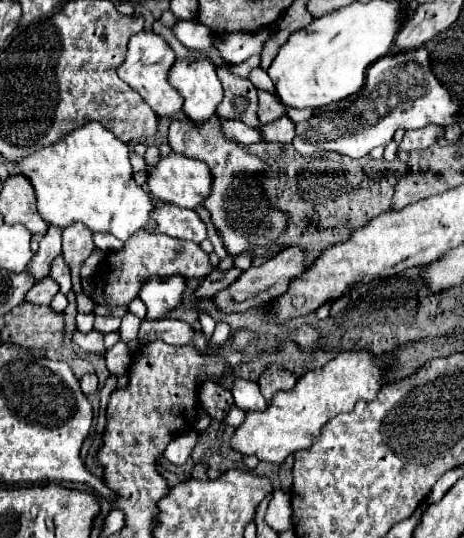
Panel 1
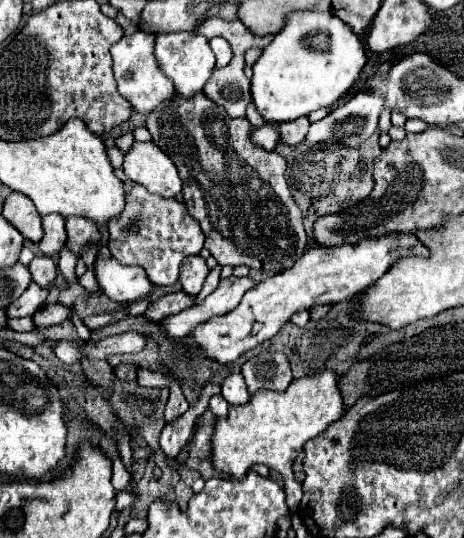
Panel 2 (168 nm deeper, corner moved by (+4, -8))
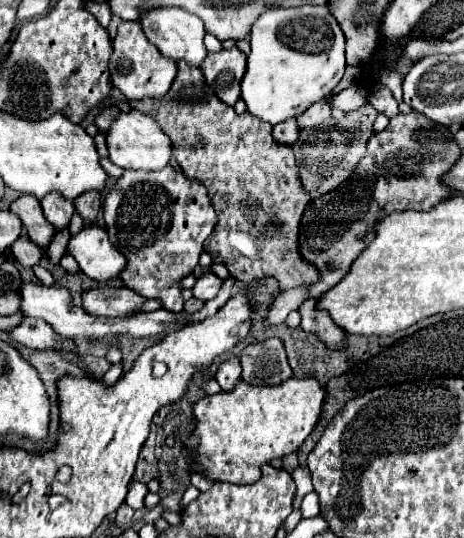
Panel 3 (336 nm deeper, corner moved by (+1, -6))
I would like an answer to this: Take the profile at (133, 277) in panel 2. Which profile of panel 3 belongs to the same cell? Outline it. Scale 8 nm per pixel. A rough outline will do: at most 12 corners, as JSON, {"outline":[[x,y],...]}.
{"outline":[[84,224],[68,254],[98,282],[118,278],[126,258],[102,226]]}

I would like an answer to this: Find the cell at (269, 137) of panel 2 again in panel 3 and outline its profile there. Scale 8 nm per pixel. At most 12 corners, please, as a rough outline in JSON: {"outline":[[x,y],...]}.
{"outline":[[296,118],[276,124],[272,134],[292,146],[300,136]]}

